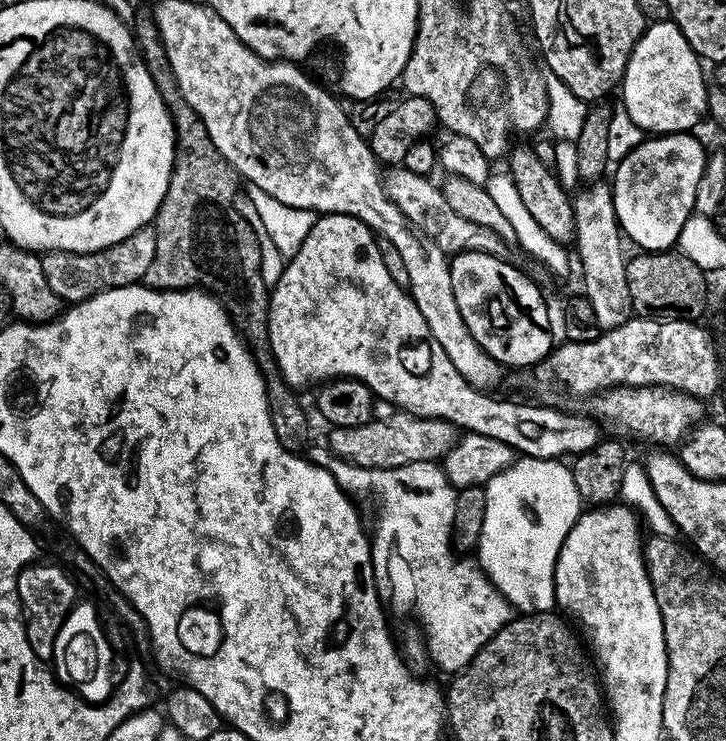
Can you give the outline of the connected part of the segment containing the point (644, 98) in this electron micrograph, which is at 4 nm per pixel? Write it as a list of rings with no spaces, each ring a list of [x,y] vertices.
[[[671,18],[667,20],[657,20],[649,23],[643,34],[638,38],[638,42],[634,46],[634,50],[628,55],[628,64],[624,68],[624,79],[622,81],[622,89],[624,88],[624,112],[644,131],[644,134],[667,134],[670,132],[692,132],[694,126],[700,119],[705,119],[708,110],[708,90],[710,87],[709,81],[704,81],[704,68],[696,51],[690,46],[690,42],[686,42],[686,38],[682,34],[682,30],[674,23]]]

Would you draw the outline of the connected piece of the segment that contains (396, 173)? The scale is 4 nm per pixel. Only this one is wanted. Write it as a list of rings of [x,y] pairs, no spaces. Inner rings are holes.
[[[393,165],[383,175],[384,188],[388,200],[394,202],[402,214],[406,215],[412,227],[430,238],[447,256],[456,255],[463,251],[488,252],[491,256],[505,257],[508,242],[488,226],[479,226],[469,222],[460,214],[456,214],[447,202],[443,189],[434,184],[429,177],[414,174],[404,165]]]

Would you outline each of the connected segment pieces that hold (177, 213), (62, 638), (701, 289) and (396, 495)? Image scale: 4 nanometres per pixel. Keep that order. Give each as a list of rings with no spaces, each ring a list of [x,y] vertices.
[[[137,11],[130,27],[142,62],[146,70],[150,70],[150,78],[154,78],[154,86],[158,86],[158,94],[162,94],[162,102],[166,102],[172,113],[172,125],[176,128],[176,153],[170,182],[154,221],[158,246],[154,249],[154,262],[150,262],[150,270],[146,270],[143,283],[149,288],[162,290],[207,290],[224,305],[236,325],[236,331],[243,336],[260,367],[260,373],[264,375],[268,409],[278,442],[282,442],[286,450],[303,453],[310,444],[308,416],[296,397],[299,396],[297,389],[285,382],[272,353],[268,333],[270,286],[262,282],[262,258],[256,228],[245,213],[234,210],[232,205],[232,199],[238,195],[238,173],[230,162],[226,162],[226,158],[222,158],[222,150],[214,146],[206,130],[206,122],[202,122],[194,106],[182,98],[182,90],[178,90],[174,70],[170,67],[170,58],[166,58],[166,46],[162,42],[155,15],[151,11]]]
[[[83,600],[74,604],[59,623],[52,643],[54,643],[52,664],[57,679],[88,703],[101,704],[107,701],[116,684],[114,654],[95,606]]]
[[[679,250],[641,251],[636,255],[640,256],[631,257],[626,266],[626,282],[630,282],[633,313],[650,320],[699,321],[708,304],[709,277],[704,269]]]
[[[326,446],[309,447],[306,459],[320,468],[325,468],[334,478],[334,482],[338,482],[340,489],[349,496],[373,496],[376,499],[376,525],[373,528],[371,525],[370,539],[372,569],[380,599],[389,613],[412,615],[424,627],[423,647],[442,671],[450,672],[449,674],[462,672],[474,656],[503,627],[511,623],[514,609],[475,559],[461,558],[454,551],[452,527],[457,489],[452,487],[443,467],[439,463],[423,460],[397,468],[367,468],[338,458]]]

